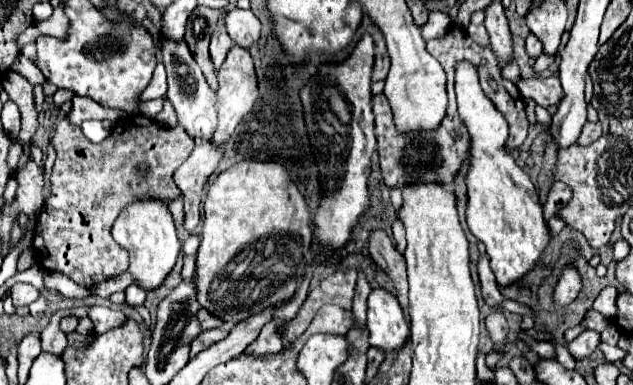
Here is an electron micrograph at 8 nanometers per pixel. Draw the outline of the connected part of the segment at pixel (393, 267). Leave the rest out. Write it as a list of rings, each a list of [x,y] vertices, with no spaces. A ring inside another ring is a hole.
[[[372,231],[372,235],[370,235],[370,257],[392,279],[392,283],[396,287],[396,299],[404,311],[406,323],[410,323],[408,301],[406,301],[406,289],[408,289],[406,261],[402,261],[402,255],[396,251],[396,247],[392,245],[390,237],[384,231]]]

